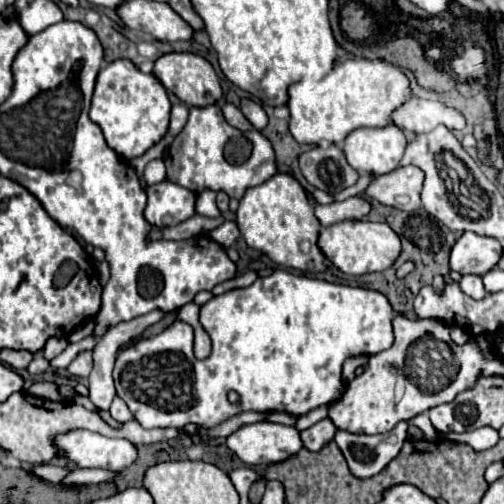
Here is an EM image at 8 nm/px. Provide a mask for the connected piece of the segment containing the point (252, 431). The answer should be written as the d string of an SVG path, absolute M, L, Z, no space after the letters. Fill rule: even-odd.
M267 420L245 424L225 440L229 450L233 450L245 464L251 466L269 466L273 462L283 462L289 458L289 454L295 454L303 448L297 428Z

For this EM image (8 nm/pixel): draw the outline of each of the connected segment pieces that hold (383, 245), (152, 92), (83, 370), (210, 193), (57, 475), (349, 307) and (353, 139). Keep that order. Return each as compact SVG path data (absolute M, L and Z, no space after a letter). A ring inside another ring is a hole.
M343 220L323 228L319 234L319 246L323 254L329 258L329 262L345 274L383 272L393 266L393 262L401 252L399 236L387 224L363 222L363 220Z
M115 60L99 72L89 118L103 130L107 144L119 156L143 156L165 136L169 114L171 102L161 82L153 74L143 74L131 60Z
M85 350L85 352L79 352L79 356L69 364L69 372L73 376L89 376L91 368L93 368L93 352L91 350Z
M201 190L197 194L197 204L195 204L195 212L201 214L201 216L207 216L207 218L217 218L221 212L219 208L215 206L215 196L217 192L215 190Z
M43 464L36 466L30 470L31 473L35 474L36 476L40 477L45 481L49 481L52 483L60 483L61 480L70 472L64 467Z
M275 270L271 276L257 278L247 288L213 296L201 306L199 322L213 342L209 358L197 360L193 356L193 328L185 322L173 322L161 334L123 348L113 370L117 396L123 398L135 420L145 428L183 428L191 422L213 428L243 410L277 410L303 416L343 396L345 384L341 382L341 366L349 356L377 354L393 344L393 314L389 300L377 290L351 288L297 276L287 270ZM231 390L239 394L239 402L235 404L227 400L227 392Z
M389 124L385 128L353 130L345 138L343 152L359 174L387 174L399 166L405 146L405 134L395 124Z

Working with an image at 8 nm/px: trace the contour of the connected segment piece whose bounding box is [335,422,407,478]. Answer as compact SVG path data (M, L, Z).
M399 422L393 430L385 434L351 434L347 430L337 430L335 442L341 448L349 468L359 478L369 478L379 474L399 452L407 438L407 422Z

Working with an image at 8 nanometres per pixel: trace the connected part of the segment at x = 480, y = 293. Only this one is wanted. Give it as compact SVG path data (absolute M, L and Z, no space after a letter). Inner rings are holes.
M463 276L461 282L459 282L459 288L475 298L475 300L481 300L485 296L485 288L483 288L483 282L481 282L481 276Z

